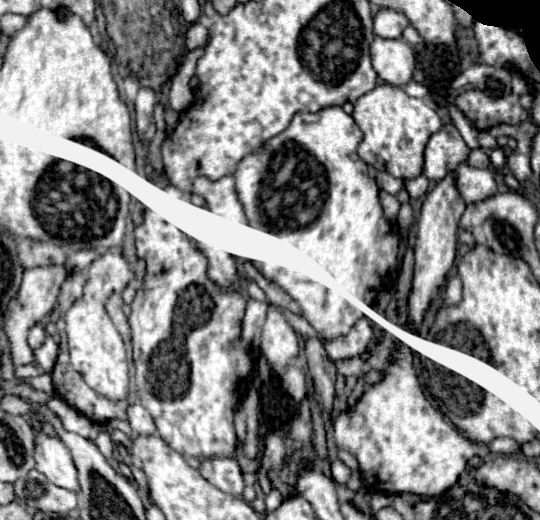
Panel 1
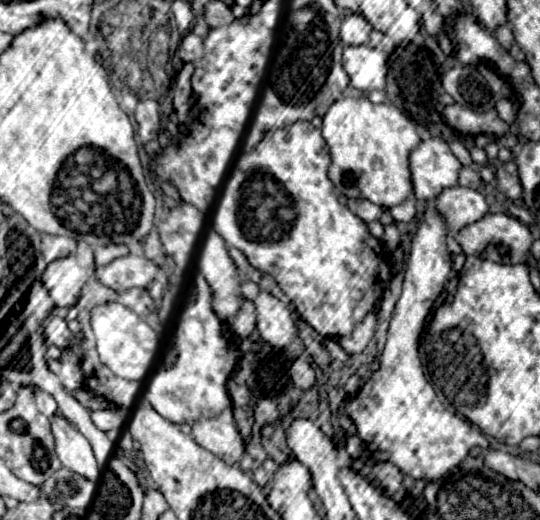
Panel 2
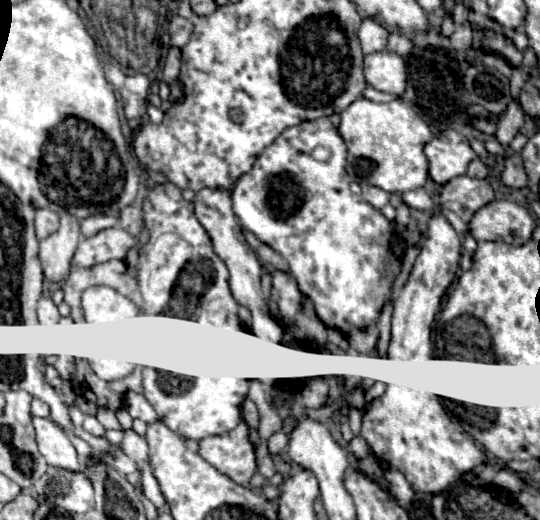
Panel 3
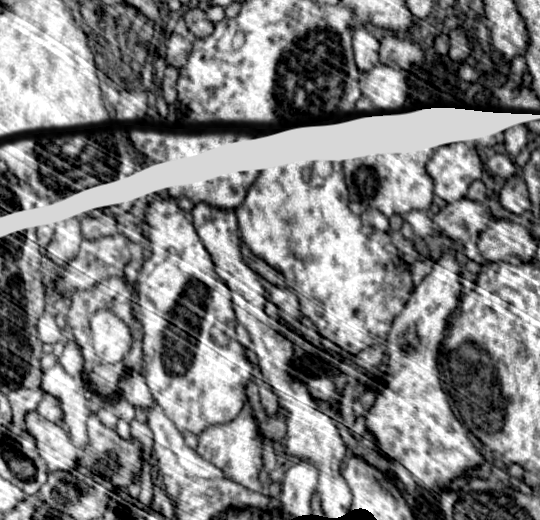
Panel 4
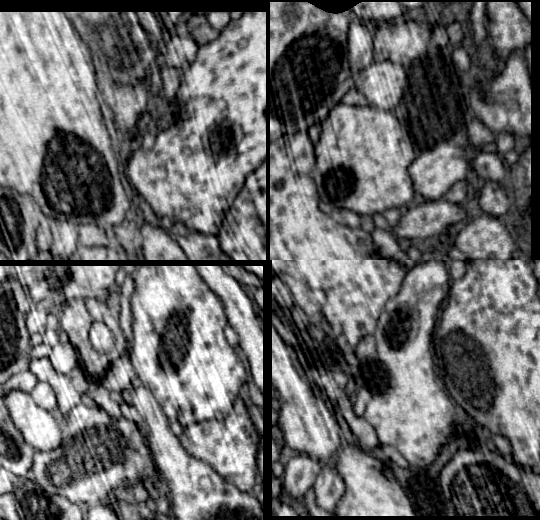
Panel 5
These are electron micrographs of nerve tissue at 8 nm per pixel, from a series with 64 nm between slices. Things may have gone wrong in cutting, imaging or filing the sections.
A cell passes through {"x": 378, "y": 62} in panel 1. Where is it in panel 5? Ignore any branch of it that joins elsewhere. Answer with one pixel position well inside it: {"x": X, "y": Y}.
{"x": 385, "y": 83}

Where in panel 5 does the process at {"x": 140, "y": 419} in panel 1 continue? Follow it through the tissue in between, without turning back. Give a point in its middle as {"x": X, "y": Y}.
{"x": 119, "y": 378}

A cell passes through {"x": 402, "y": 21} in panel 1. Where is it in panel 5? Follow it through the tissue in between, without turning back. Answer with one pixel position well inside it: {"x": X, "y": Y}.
{"x": 361, "y": 42}

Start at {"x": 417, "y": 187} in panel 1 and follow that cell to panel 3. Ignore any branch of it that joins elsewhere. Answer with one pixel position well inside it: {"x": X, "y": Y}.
{"x": 417, "y": 199}

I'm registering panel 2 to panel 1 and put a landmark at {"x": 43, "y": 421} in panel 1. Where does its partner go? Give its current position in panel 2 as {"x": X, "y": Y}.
{"x": 68, "y": 419}

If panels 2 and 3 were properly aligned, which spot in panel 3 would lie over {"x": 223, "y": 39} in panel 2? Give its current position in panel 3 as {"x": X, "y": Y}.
{"x": 210, "y": 26}

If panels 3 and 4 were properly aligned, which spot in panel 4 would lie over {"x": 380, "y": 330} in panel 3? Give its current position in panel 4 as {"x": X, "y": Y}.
{"x": 383, "y": 347}

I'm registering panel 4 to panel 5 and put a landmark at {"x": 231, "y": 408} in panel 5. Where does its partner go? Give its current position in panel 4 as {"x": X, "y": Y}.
{"x": 238, "y": 408}

